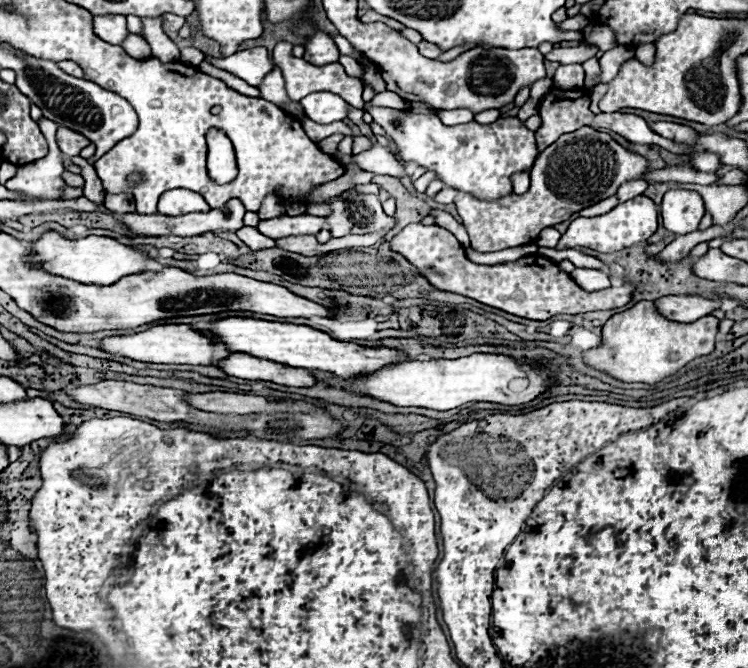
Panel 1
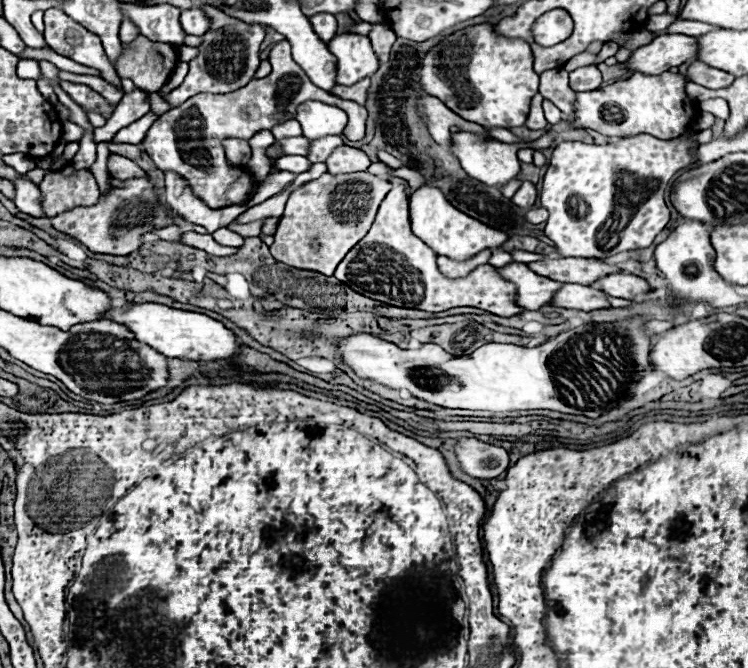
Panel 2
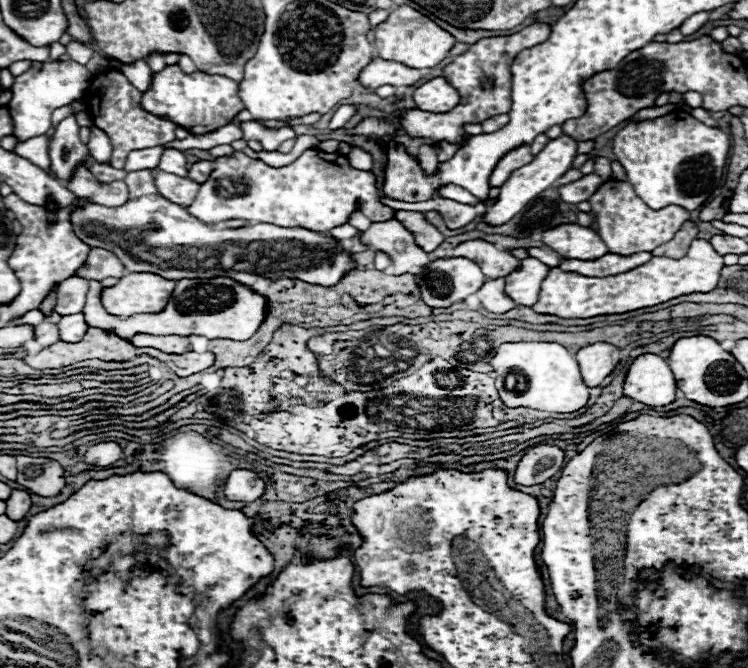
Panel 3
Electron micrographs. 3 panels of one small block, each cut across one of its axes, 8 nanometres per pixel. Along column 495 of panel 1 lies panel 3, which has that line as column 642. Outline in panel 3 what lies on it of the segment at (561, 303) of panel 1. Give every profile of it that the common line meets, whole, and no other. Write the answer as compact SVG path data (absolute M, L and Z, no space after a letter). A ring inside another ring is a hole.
M696 238L692 240L692 246L684 258L674 260L666 256L654 256L648 264L642 264L634 270L616 276L588 278L580 274L562 272L560 268L550 268L540 288L540 300L532 306L532 310L538 314L554 314L560 318L592 318L600 314L622 314L660 304L682 294L710 292L718 284L722 266L722 258L718 252L714 252L712 244L708 240Z

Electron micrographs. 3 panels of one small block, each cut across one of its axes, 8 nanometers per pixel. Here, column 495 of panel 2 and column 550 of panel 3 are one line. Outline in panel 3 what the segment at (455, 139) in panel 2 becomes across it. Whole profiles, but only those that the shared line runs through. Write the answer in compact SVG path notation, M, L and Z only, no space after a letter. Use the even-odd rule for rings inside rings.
M560 136L560 138L554 138L546 144L544 152L536 154L532 164L526 164L524 168L518 168L516 172L512 172L508 184L504 184L504 188L500 188L500 194L498 194L498 202L486 210L484 218L486 222L490 224L504 224L508 222L516 212L520 212L536 194L544 192L546 188L550 188L562 174L566 174L570 168L572 168L572 162L576 158L576 150L578 150L578 142L572 140L570 136Z

